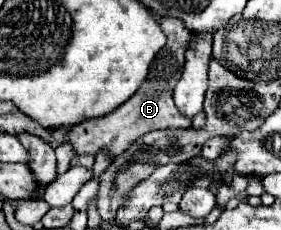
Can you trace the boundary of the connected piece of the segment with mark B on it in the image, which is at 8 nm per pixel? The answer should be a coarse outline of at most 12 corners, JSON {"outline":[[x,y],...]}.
{"outline":[[161,18],[167,44],[147,80],[111,114],[85,120],[65,142],[77,156],[117,158],[137,138],[191,128],[173,86],[193,32]]}

